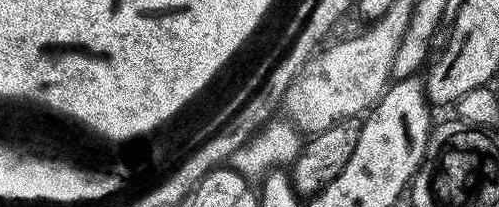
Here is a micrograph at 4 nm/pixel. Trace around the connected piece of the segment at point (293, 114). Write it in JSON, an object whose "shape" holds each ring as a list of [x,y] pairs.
{"shape":[[[370,24],[361,35],[335,43],[327,49],[322,48],[301,67],[297,77],[286,90],[281,106],[282,110],[289,115],[287,116],[288,120],[296,127],[297,131],[305,135],[323,132],[343,119],[356,118],[364,114],[378,102],[389,85],[392,76],[391,65],[399,44],[398,38],[389,39],[379,27],[378,24]]]}

